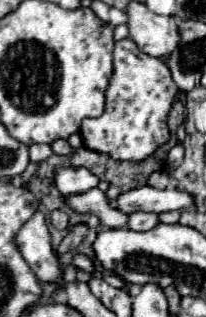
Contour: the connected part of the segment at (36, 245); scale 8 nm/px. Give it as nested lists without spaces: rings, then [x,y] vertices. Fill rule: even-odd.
[[[41,211],[33,213],[33,217],[21,227],[17,243],[21,255],[41,283],[59,283],[63,279],[63,269],[57,253],[51,247],[51,235]]]

